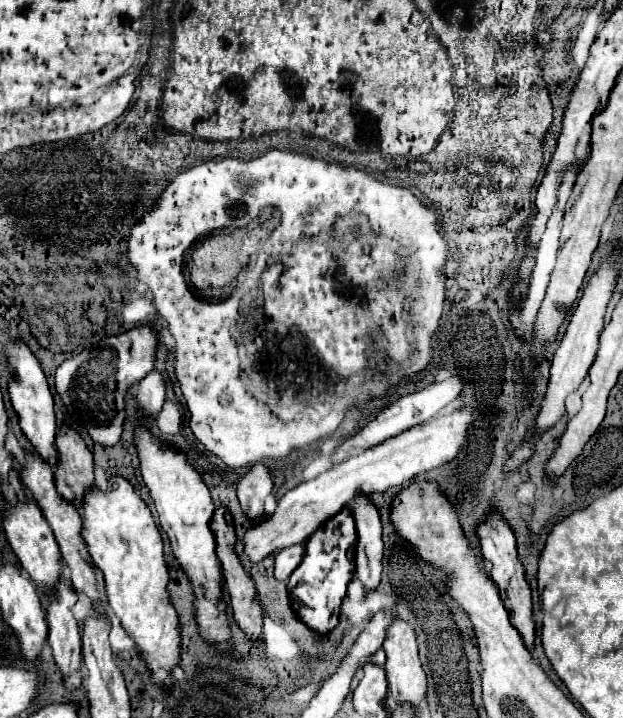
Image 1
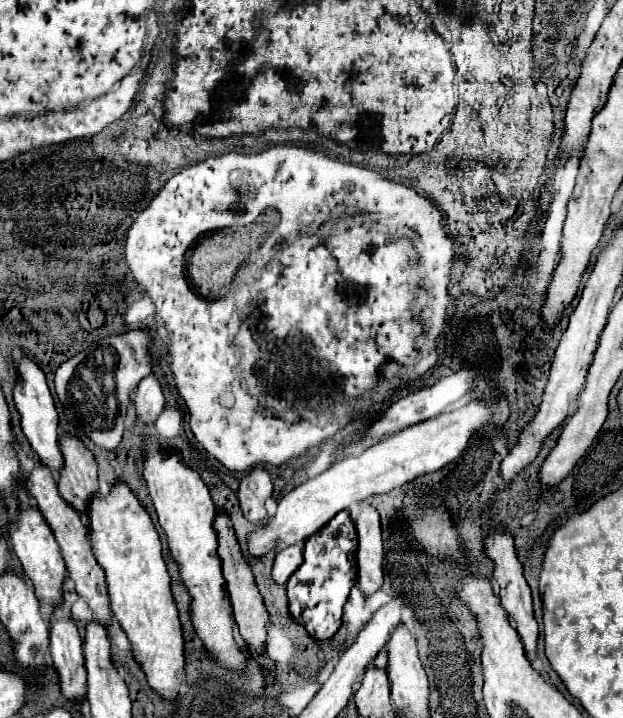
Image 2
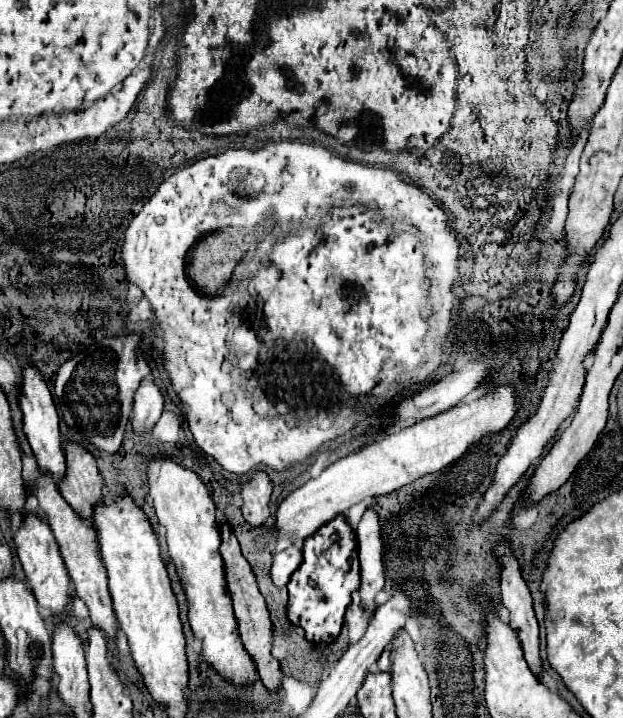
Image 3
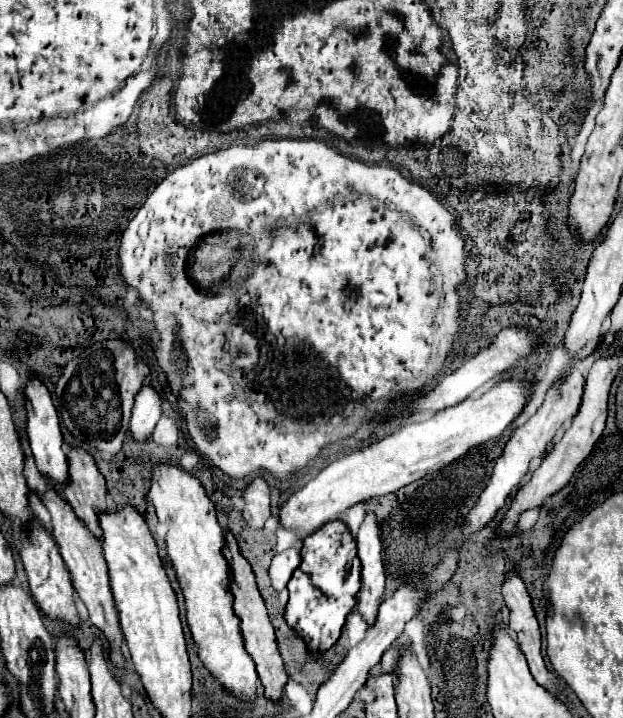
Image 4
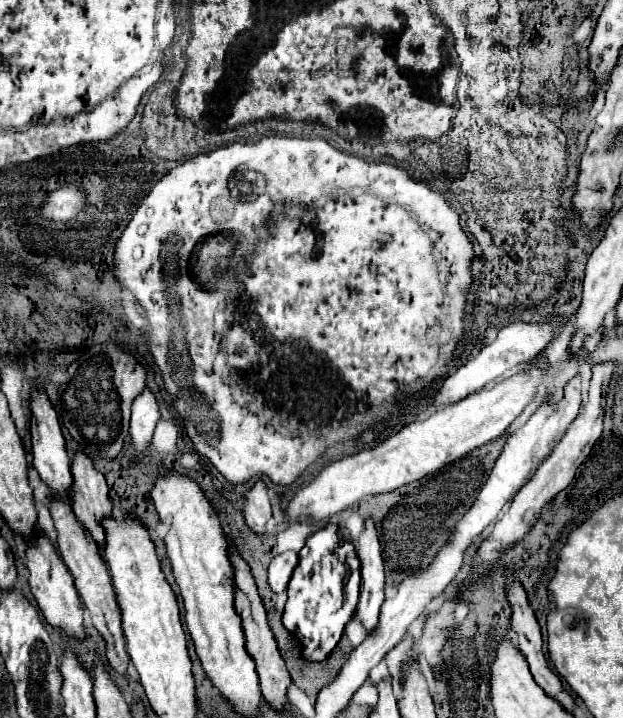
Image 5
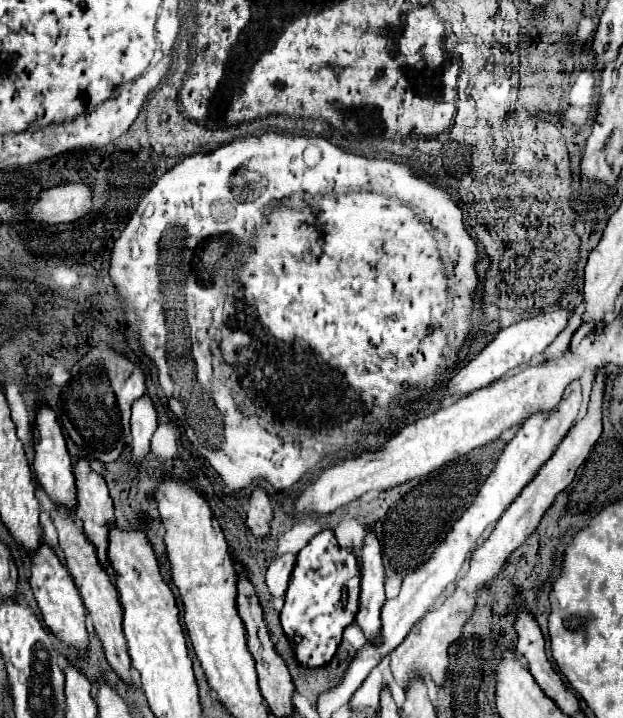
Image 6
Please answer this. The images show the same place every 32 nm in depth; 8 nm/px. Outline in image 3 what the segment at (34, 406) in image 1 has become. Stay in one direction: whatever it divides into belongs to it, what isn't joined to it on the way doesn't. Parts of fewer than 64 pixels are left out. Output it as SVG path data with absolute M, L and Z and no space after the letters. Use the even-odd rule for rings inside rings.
M26 368L24 370L24 380L20 386L20 408L24 412L24 432L28 436L28 442L32 446L32 452L36 456L36 464L40 470L62 478L66 472L66 458L62 452L62 438L60 438L60 428L58 428L58 412L52 402L52 394L42 378L42 374L36 368Z

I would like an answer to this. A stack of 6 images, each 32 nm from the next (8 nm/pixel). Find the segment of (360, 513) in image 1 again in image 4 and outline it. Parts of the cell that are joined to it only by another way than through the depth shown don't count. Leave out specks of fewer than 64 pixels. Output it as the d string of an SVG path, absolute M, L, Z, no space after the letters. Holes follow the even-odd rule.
M366 514L358 532L358 558L362 562L362 588L358 594L358 614L368 626L376 622L380 598L384 594L384 562L382 544L378 538L378 524L374 514Z

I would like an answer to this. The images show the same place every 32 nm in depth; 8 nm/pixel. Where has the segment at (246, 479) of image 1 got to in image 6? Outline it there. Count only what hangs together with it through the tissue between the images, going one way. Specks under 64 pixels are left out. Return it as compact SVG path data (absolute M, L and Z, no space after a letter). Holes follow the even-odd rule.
M256 488L248 502L246 526L256 538L266 538L270 534L270 520L272 520L270 498L262 488Z

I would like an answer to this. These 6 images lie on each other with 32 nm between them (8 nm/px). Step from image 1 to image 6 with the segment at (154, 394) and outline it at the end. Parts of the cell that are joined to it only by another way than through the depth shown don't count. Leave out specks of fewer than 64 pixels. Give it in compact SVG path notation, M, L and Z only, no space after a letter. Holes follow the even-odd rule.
M142 396L132 406L132 466L138 466L150 452L150 438L156 426L156 408L148 396Z

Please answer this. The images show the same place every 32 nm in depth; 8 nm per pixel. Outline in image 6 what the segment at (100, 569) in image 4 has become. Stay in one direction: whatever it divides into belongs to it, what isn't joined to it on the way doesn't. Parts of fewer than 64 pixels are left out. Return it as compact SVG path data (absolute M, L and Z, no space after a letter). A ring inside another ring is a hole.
M56 508L56 512L52 514L52 520L54 520L54 526L58 530L60 548L66 554L68 572L72 574L72 578L76 582L76 588L80 590L80 596L86 604L86 610L92 616L92 624L94 624L94 630L98 634L98 638L102 640L106 660L108 660L110 668L122 678L122 682L132 684L130 656L128 656L128 648L126 648L126 638L122 634L122 608L120 608L120 598L118 598L116 586L114 586L112 578L108 576L108 572L100 566L92 542L88 542L88 538L80 530L80 526L74 522L74 518L64 508Z

